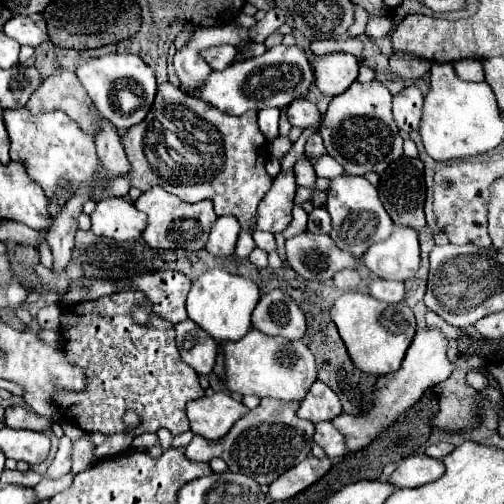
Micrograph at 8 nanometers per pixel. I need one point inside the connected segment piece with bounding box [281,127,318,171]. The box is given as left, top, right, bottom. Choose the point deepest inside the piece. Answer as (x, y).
(297, 150)

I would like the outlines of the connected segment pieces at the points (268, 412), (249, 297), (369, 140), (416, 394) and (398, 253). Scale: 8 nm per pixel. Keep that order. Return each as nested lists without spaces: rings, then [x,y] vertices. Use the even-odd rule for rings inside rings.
[[[262,398],[260,406],[250,410],[242,420],[238,420],[232,430],[222,440],[206,440],[194,436],[186,448],[186,456],[196,462],[210,462],[212,458],[222,458],[232,472],[242,472],[254,478],[260,486],[268,486],[290,466],[298,464],[310,454],[314,424],[296,416],[298,402],[284,402]]]
[[[208,270],[198,280],[194,280],[192,290],[188,294],[186,310],[188,318],[194,320],[200,328],[204,328],[214,340],[240,340],[248,334],[250,314],[260,300],[260,290],[250,278],[228,274],[226,270]]]
[[[354,82],[344,94],[338,94],[330,100],[328,110],[320,124],[320,136],[328,154],[340,162],[346,174],[364,176],[366,172],[384,172],[394,160],[402,156],[402,136],[392,118],[392,94],[380,82],[370,84]]]
[[[418,330],[400,370],[386,374],[386,376],[378,376],[376,402],[372,402],[372,410],[368,410],[368,414],[362,414],[360,418],[350,416],[350,414],[340,414],[332,420],[336,430],[340,430],[340,434],[344,434],[344,440],[348,442],[348,452],[356,452],[356,450],[362,450],[364,446],[368,446],[374,438],[378,438],[378,434],[386,426],[396,422],[398,416],[402,416],[408,408],[412,408],[428,388],[444,382],[452,374],[455,365],[446,358],[448,346],[450,346],[450,342],[442,336],[440,330]]]
[[[394,226],[390,238],[374,244],[362,258],[362,262],[384,280],[408,280],[420,268],[418,234],[412,228]]]

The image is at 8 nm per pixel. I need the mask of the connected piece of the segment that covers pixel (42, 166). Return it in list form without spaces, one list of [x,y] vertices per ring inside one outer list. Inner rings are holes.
[[[26,108],[4,110],[4,126],[10,138],[10,158],[26,166],[30,178],[44,188],[48,198],[52,198],[58,192],[58,180],[62,176],[68,178],[70,188],[58,192],[58,200],[60,204],[66,204],[74,196],[76,188],[82,182],[92,180],[92,176],[96,174],[98,158],[96,158],[94,140],[88,134],[84,134],[78,128],[78,124],[68,118],[68,114],[54,110],[54,112],[44,112],[40,116],[34,116]]]

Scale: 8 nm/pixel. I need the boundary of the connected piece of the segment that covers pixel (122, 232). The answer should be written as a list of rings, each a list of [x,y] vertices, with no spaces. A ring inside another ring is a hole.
[[[106,198],[92,212],[92,232],[114,240],[136,240],[142,236],[148,216],[126,198]]]

